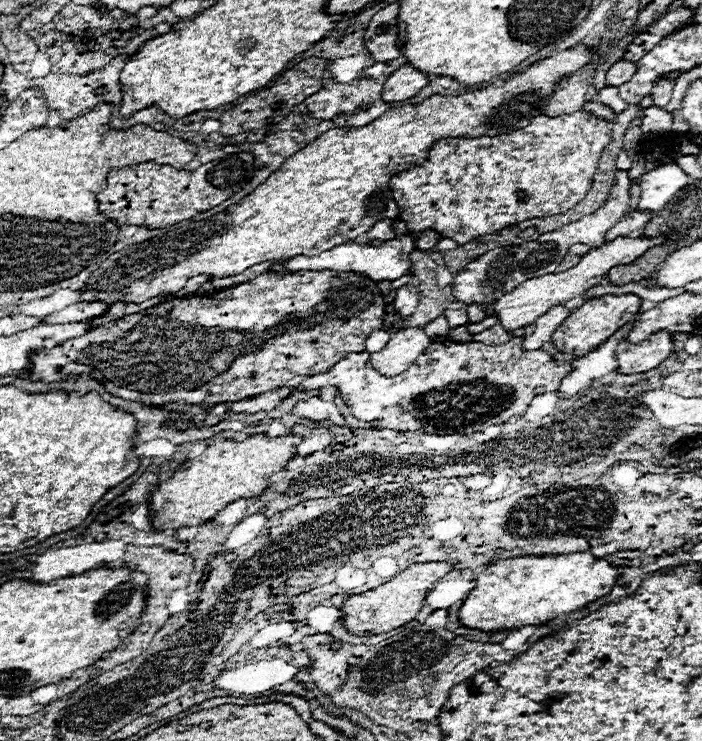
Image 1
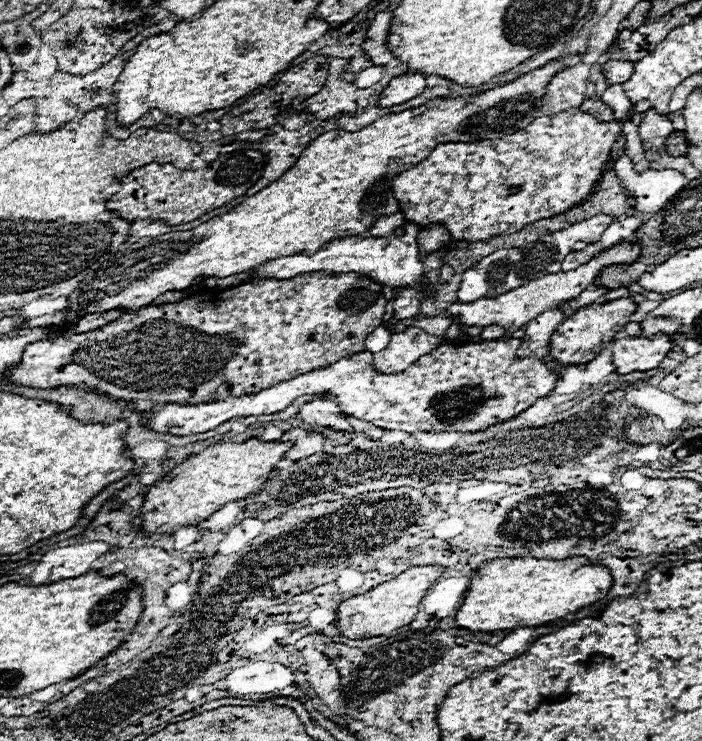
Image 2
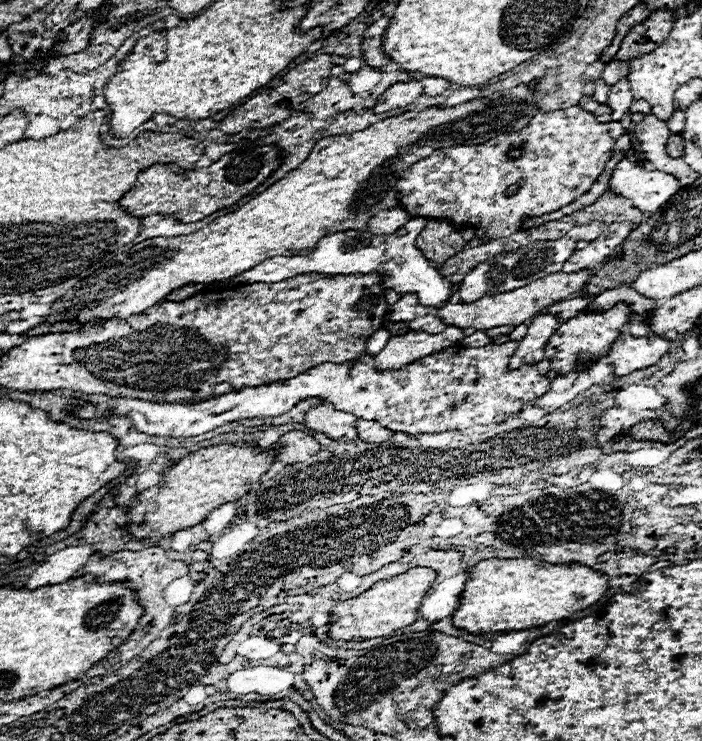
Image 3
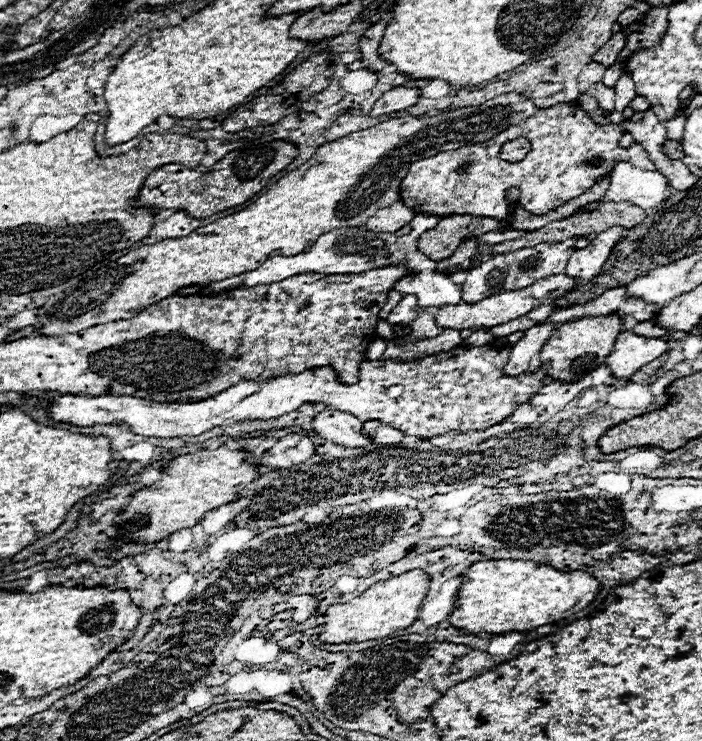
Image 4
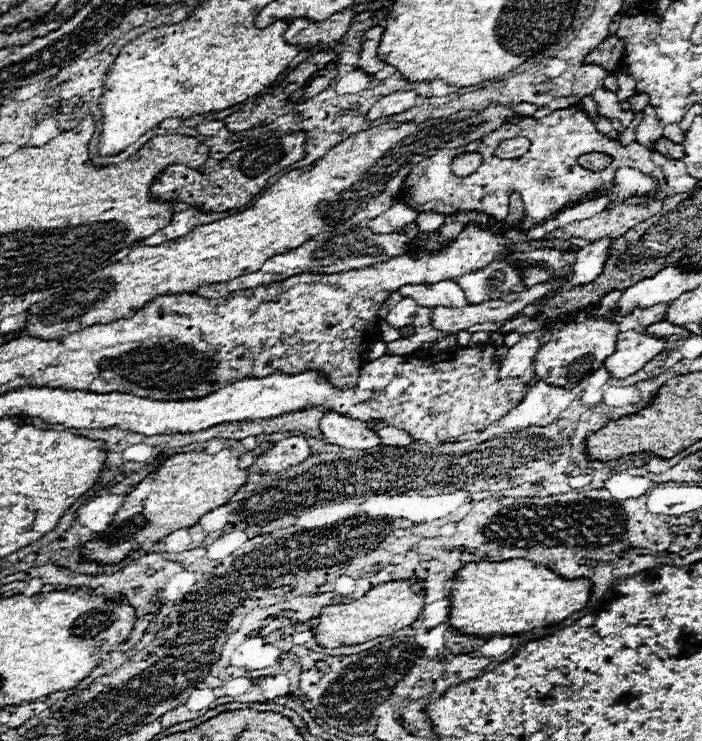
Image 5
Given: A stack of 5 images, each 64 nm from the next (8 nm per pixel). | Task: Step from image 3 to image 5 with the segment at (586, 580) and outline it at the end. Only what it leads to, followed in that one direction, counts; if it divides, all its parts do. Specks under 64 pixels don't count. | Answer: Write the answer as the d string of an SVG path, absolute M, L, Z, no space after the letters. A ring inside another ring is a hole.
M504 560L504 562L470 562L464 564L452 578L452 592L450 592L450 614L448 624L450 628L472 634L472 636L504 636L504 634L520 634L530 632L532 628L544 628L554 622L568 618L570 614L582 610L588 602L590 582L580 580L564 580L546 566L540 566L530 560Z

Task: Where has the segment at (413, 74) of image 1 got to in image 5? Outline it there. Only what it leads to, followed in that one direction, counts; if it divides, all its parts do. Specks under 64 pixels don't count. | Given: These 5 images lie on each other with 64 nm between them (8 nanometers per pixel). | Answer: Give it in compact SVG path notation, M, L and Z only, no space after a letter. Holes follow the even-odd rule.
M392 92L388 96L382 96L372 108L370 112L366 114L366 118L372 122L372 120L378 120L382 116L392 116L392 114L400 114L400 112L406 112L410 108L416 106L416 92Z

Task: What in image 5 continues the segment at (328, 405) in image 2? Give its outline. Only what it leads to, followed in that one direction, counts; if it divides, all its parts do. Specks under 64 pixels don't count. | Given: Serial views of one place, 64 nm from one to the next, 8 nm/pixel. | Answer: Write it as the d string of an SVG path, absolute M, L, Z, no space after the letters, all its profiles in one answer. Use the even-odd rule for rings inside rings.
M326 412L320 420L320 430L328 444L336 444L348 450L366 450L382 444L380 436L364 422L352 420L338 412Z

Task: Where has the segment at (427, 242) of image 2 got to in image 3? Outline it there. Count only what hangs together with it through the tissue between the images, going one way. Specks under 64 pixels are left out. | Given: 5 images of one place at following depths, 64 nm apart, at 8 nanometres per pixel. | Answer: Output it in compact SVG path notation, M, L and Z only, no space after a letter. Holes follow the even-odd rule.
M432 220L418 236L418 248L428 260L444 262L460 252L472 238L476 228L456 228L450 220Z

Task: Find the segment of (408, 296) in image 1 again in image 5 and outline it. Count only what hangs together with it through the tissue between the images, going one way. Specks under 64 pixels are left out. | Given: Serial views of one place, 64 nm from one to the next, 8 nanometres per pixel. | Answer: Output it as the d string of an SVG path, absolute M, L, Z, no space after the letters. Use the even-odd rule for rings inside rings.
M404 298L402 302L398 302L390 312L388 316L384 318L392 328L402 328L402 326L410 326L416 318L416 312L418 312L418 304L416 300L412 298Z

